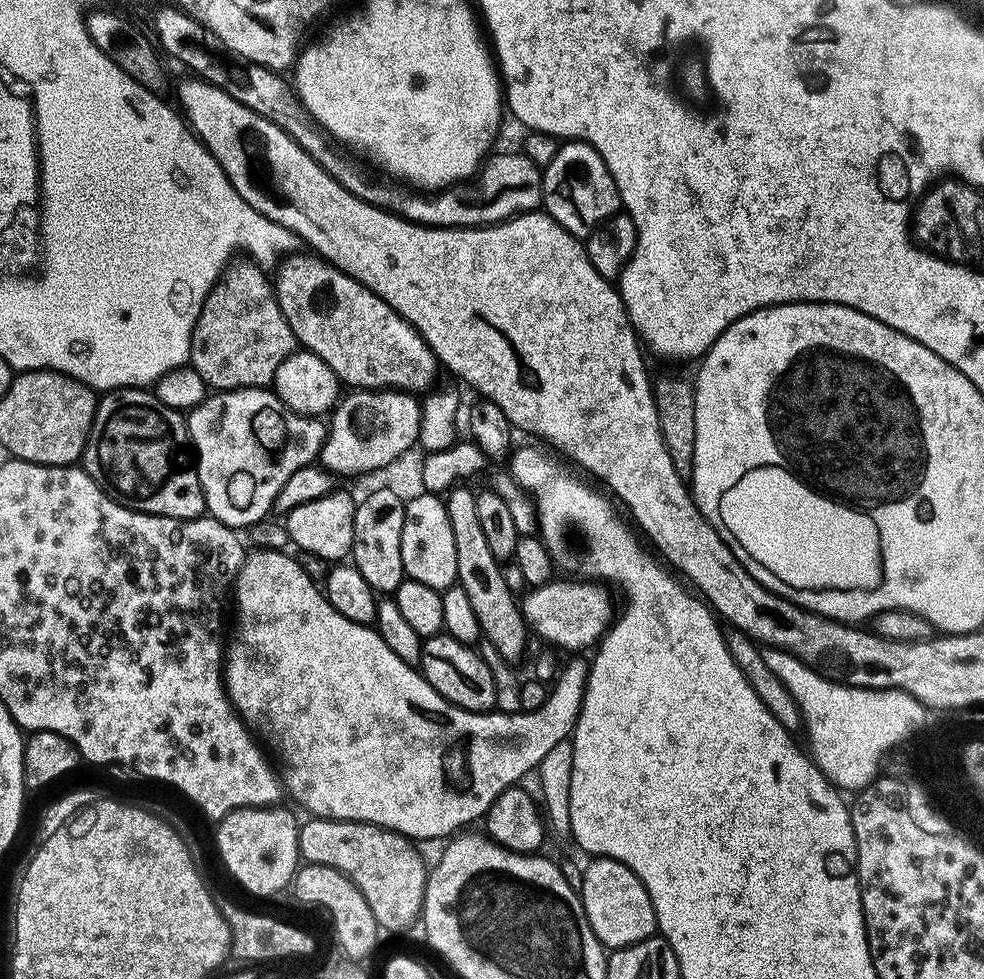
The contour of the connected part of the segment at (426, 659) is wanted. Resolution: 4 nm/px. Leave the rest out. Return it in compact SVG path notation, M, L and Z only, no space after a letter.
M447 634L429 636L424 640L418 668L424 673L426 682L430 682L430 686L442 694L442 698L460 708L471 712L487 712L495 705L493 675L479 651L471 644L458 642L458 638Z

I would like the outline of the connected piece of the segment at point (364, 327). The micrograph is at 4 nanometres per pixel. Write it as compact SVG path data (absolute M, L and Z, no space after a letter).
M288 254L283 257L275 265L276 276L274 272L274 287L276 290L276 301L282 310L282 314L286 318L286 322L290 326L292 333L296 335L297 345L301 349L313 352L317 355L337 376L339 383L352 390L367 390L367 389L396 389L400 392L408 392L413 394L424 394L429 391L437 383L436 368L438 369L438 361L435 354L430 350L428 343L424 341L418 334L418 330L410 322L406 322L395 310L386 302L382 302L382 298L378 298L378 294L374 294L366 286L362 286L362 282L358 282L354 278L347 276L345 272L340 272L337 268L328 263L327 260L320 259L315 254L307 254L308 256L296 256L300 254Z

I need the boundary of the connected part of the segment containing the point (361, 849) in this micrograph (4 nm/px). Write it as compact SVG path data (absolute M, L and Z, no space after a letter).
M308 818L300 824L298 850L305 864L330 866L358 886L370 906L377 925L400 932L417 923L424 906L424 887L429 869L415 843L390 828L359 820Z

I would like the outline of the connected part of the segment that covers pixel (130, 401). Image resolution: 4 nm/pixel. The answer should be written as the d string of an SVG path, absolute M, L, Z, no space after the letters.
M113 388L105 391L96 401L94 422L90 426L88 440L104 440L104 485L101 489L120 504L144 512L144 500L148 496L160 496L160 500L176 500L184 492L184 504L192 504L192 520L205 515L204 495L198 482L193 453L188 439L188 422L185 413L162 403L155 391L142 388Z

